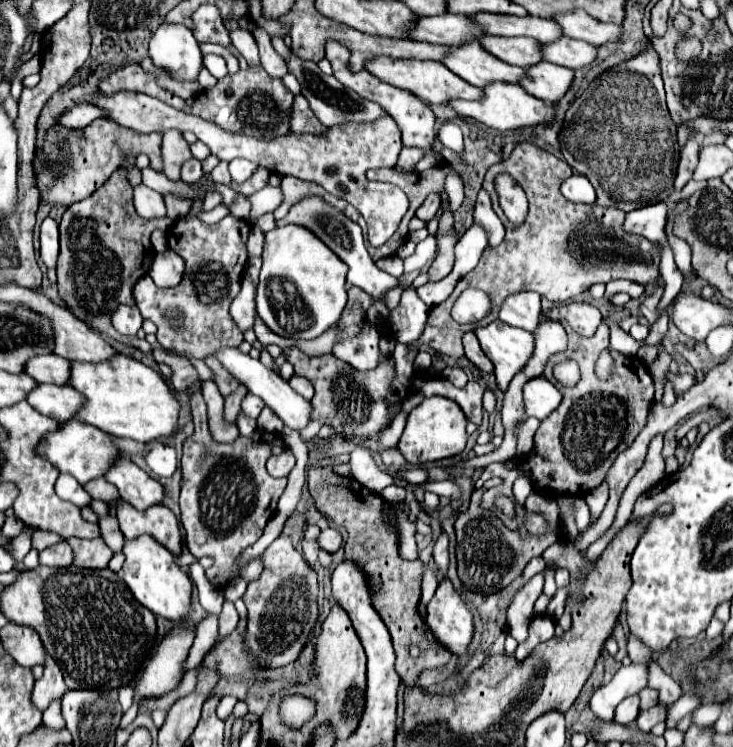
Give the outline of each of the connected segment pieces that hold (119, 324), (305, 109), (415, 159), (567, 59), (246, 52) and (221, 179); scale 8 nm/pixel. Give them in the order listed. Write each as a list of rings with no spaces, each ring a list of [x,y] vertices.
[[[119,305],[119,309],[113,313],[113,327],[121,335],[137,335],[137,331],[141,329],[141,323],[143,323],[143,317],[137,307]]]
[[[297,95],[293,101],[289,127],[295,133],[323,133],[323,129],[327,129],[325,125],[319,125],[319,121],[315,121],[315,115],[311,113],[307,99],[303,95]]]
[[[403,147],[401,155],[399,155],[399,159],[397,159],[395,169],[397,169],[399,173],[411,173],[411,171],[415,171],[415,165],[419,163],[419,159],[421,159],[423,155],[425,155],[425,153],[423,153],[421,149],[407,149],[407,147]]]
[[[559,37],[557,41],[541,47],[541,55],[545,61],[551,61],[555,65],[563,65],[569,69],[589,67],[595,61],[595,53],[597,51],[593,45],[571,37]]]
[[[237,29],[237,31],[231,31],[231,41],[235,45],[235,49],[245,57],[245,61],[251,65],[251,67],[261,67],[261,61],[259,61],[259,49],[257,49],[257,43],[251,35],[251,31],[247,29]]]
[[[219,163],[219,165],[211,171],[211,177],[213,177],[217,183],[229,185],[229,183],[231,183],[231,175],[229,175],[229,169],[227,169],[227,163]]]

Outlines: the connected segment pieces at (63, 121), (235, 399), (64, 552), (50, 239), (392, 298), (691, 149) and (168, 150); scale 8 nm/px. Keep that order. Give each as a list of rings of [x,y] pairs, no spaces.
[[[83,103],[83,105],[73,105],[73,107],[65,109],[57,117],[57,121],[59,121],[59,125],[65,125],[65,127],[85,127],[97,117],[107,117],[107,113],[103,113],[101,109],[97,109],[93,105]]]
[[[243,385],[239,387],[239,393],[231,393],[231,397],[225,399],[225,411],[223,417],[227,423],[235,423],[237,415],[241,411],[241,399],[247,395],[247,389],[243,389]]]
[[[67,541],[51,545],[51,547],[47,547],[45,551],[39,553],[39,565],[69,567],[69,565],[73,565],[73,549],[69,547]]]
[[[47,217],[41,223],[41,259],[47,265],[47,269],[55,269],[57,257],[59,257],[59,227],[51,217]]]
[[[393,287],[391,291],[387,291],[387,293],[385,293],[385,297],[383,297],[383,303],[386,304],[389,310],[392,310],[399,305],[401,291],[403,291],[401,287]]]
[[[691,135],[691,139],[687,141],[687,145],[681,151],[681,161],[677,167],[677,177],[675,177],[675,189],[683,189],[685,183],[691,179],[691,173],[695,171],[697,165],[697,153],[699,153],[699,139],[695,135]]]
[[[169,129],[163,133],[163,145],[161,145],[161,153],[163,153],[163,163],[165,163],[165,175],[171,181],[179,179],[181,173],[181,165],[189,159],[193,159],[189,143],[183,139],[183,135],[175,129]]]

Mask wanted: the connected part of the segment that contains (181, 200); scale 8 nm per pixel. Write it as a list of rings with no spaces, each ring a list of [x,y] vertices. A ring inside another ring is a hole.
[[[165,193],[163,199],[165,199],[165,207],[167,207],[167,217],[173,219],[173,221],[179,219],[179,217],[185,217],[191,209],[191,201],[187,197]]]

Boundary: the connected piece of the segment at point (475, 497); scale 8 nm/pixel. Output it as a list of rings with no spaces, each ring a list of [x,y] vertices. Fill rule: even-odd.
[[[491,479],[483,485],[481,491],[473,491],[471,495],[471,503],[467,507],[467,511],[459,513],[457,521],[455,521],[455,533],[457,533],[457,563],[459,563],[459,577],[465,585],[465,589],[481,593],[481,595],[491,595],[501,591],[503,587],[507,587],[515,577],[521,575],[523,567],[533,559],[539,557],[549,545],[553,545],[559,537],[555,537],[555,533],[547,533],[545,539],[527,535],[525,539],[515,533],[509,531],[497,517],[493,511],[481,509],[479,501],[481,495],[487,487],[499,485],[501,479]]]

